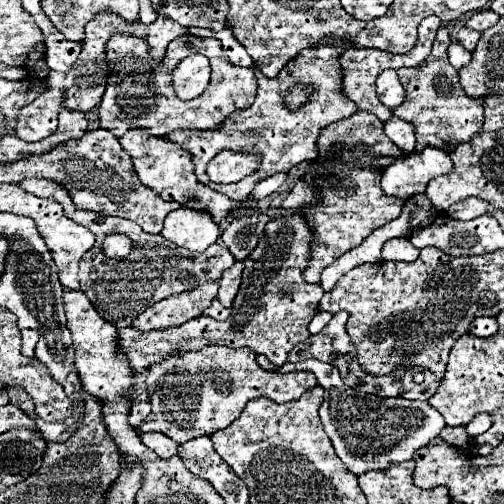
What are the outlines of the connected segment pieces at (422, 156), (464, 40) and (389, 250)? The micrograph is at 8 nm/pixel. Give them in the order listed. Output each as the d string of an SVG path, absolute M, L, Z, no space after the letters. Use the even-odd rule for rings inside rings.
M427 146L423 152L413 152L387 166L381 176L381 190L407 200L425 192L431 178L453 172L453 167L447 152Z
M461 28L461 30L457 32L457 42L459 42L463 48L467 48L469 52L475 50L479 38L481 38L481 32L475 32L475 30L469 30L469 28Z
M393 238L383 244L381 250L383 260L403 260L403 262L413 262L419 256L419 250L407 240L407 238Z

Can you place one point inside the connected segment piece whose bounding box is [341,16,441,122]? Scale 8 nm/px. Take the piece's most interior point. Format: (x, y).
(361, 66)

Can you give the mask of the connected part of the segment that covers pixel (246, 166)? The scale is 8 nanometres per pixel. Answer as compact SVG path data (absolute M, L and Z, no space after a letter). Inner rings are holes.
M220 152L207 164L207 175L211 182L239 182L241 178L255 172L259 164L259 156L235 154L235 152Z

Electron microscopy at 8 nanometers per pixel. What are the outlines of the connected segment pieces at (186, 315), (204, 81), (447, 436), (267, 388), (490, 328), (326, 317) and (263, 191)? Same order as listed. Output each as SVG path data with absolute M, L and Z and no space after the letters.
M205 282L205 286L197 286L193 290L185 290L181 294L169 296L155 306L149 306L145 312L141 312L133 326L139 330L159 330L169 326L179 326L191 318L199 318L203 310L211 304L211 300L217 296L219 282Z
M193 54L183 59L173 70L173 88L181 100L191 100L201 96L211 77L211 67L207 57Z
M445 426L445 428L441 430L441 438L443 438L445 442L457 446L457 448L465 448L467 442L469 442L469 436L467 436L467 432L465 432L463 426L457 426L457 428Z
M205 346L197 352L179 352L149 368L147 392L151 414L135 428L137 434L162 430L162 433L183 444L197 436L211 436L227 428L253 398L265 396L273 402L291 402L317 386L317 378L309 372L267 372L255 362L255 352L229 346Z
M475 318L471 322L469 332L475 334L475 336L481 336L481 338L493 336L497 332L497 320L495 318Z
M319 312L319 314L311 320L311 324L309 324L309 332L311 332L311 334L321 332L329 320L331 320L331 314L327 314L327 312Z
M277 174L277 176L271 176L271 178L265 178L261 182L257 182L257 186L253 188L253 192L249 194L249 198L253 202L259 202L263 198L267 198L269 194L273 194L275 190L279 190L279 186L287 180L287 174Z

